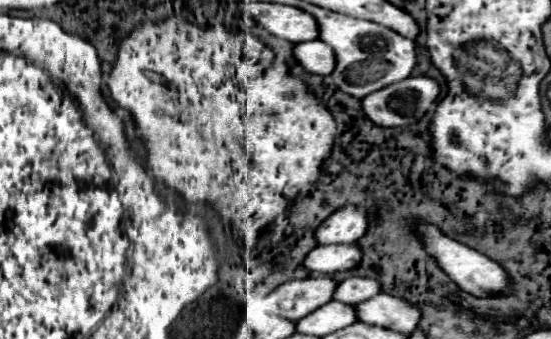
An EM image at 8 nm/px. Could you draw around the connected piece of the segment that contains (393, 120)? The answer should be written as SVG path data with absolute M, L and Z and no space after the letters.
M411 75L409 79L391 83L389 87L383 87L381 91L373 91L373 95L365 95L365 99L361 99L361 107L365 115L379 127L399 127L399 125L411 125L423 119L427 111L431 109L433 101L437 99L437 95L439 95L439 85L431 77Z

